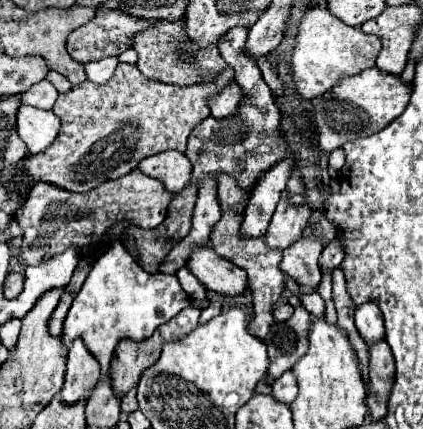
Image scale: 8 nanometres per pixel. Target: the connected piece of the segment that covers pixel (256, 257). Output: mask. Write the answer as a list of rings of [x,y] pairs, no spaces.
[[[222,172],[218,176],[218,200],[222,206],[222,218],[214,224],[214,228],[210,232],[210,242],[218,254],[222,254],[226,260],[234,262],[238,268],[242,268],[248,274],[248,292],[252,294],[252,304],[254,304],[254,318],[250,322],[250,332],[254,332],[254,336],[264,340],[270,324],[274,322],[272,306],[278,302],[278,298],[286,290],[286,284],[284,284],[286,276],[280,270],[282,252],[278,248],[270,250],[264,236],[258,236],[258,238],[242,236],[240,226],[242,226],[244,216],[238,212],[238,206],[242,206],[246,202],[246,196],[248,196],[246,190],[238,186],[238,180],[234,174]]]

